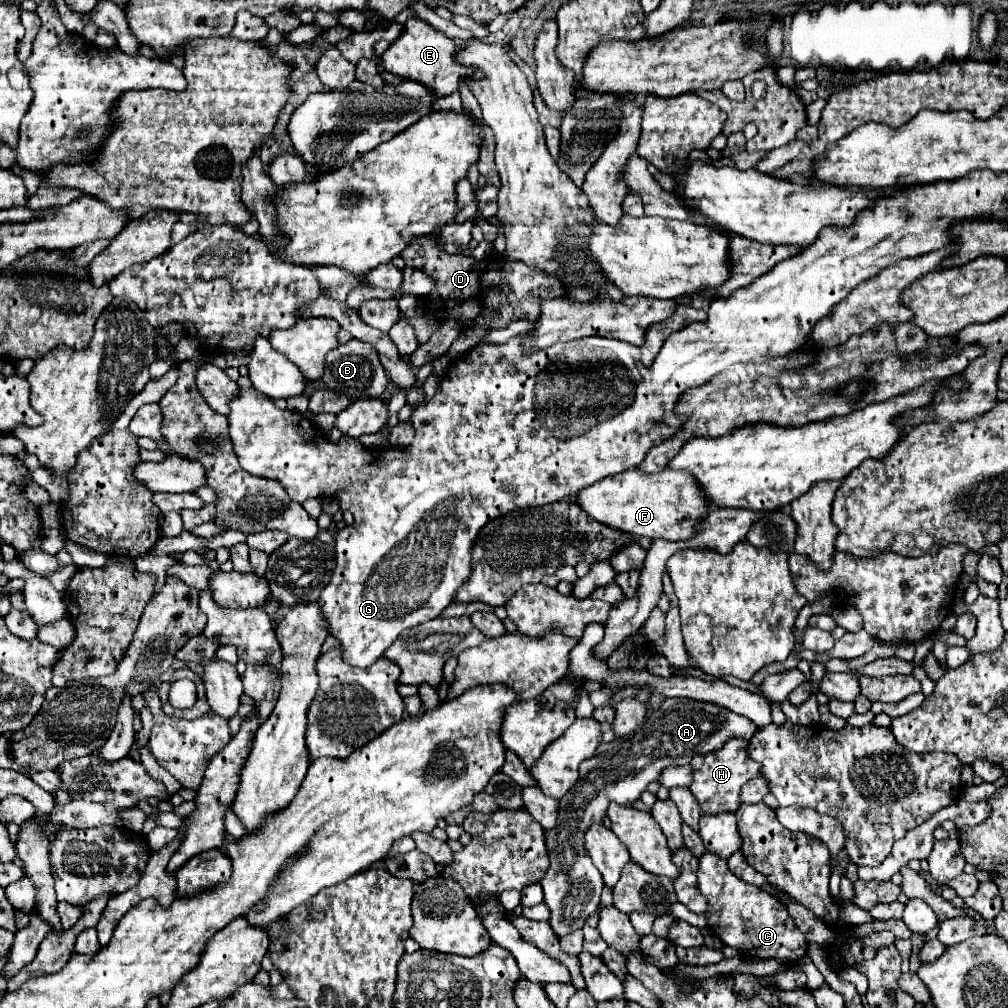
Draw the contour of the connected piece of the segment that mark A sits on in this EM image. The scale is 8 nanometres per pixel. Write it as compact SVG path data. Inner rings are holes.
M666 699L658 709L652 709L638 731L630 737L618 739L614 753L590 757L580 763L580 777L576 785L560 799L560 815L554 829L546 831L546 847L550 855L550 869L542 877L544 903L550 907L550 925L558 937L568 935L584 927L584 921L600 905L600 893L604 881L600 871L592 865L588 851L584 849L584 831L592 823L602 823L608 803L614 799L618 805L632 805L640 799L642 791L652 781L660 779L660 773L672 765L690 765L694 755L712 753L726 745L732 737L744 741L752 739L756 725L748 717L740 717L720 705L688 699Z

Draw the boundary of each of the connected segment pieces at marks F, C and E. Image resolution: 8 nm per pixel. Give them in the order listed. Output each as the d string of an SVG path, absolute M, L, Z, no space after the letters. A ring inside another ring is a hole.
M638 469L622 471L612 477L604 477L578 493L578 507L594 521L620 529L632 537L650 537L680 541L692 537L694 525L708 513L706 499L700 493L696 481L686 471L664 469L660 473L642 473Z
M704 853L698 867L698 887L710 903L704 913L708 923L706 929L716 933L724 945L732 945L748 957L780 959L786 963L796 963L806 953L808 943L794 925L786 907L770 893L736 879L736 875L728 869L726 859Z
M408 19L404 23L404 33L390 43L390 47L382 53L384 69L398 77L408 77L414 81L420 81L434 89L438 95L448 95L458 89L460 77L468 77L472 71L454 63L456 43L448 39L444 33L436 31L428 21L424 19Z

